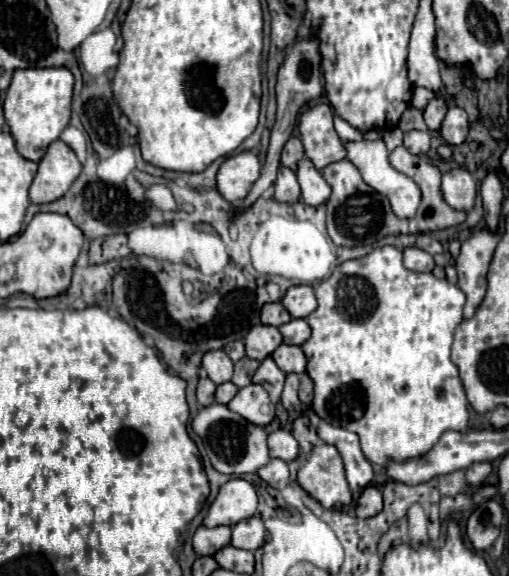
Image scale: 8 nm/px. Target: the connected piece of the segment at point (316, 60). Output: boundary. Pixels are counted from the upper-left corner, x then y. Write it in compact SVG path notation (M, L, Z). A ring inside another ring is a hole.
M300 31L300 35L294 39L294 43L288 47L286 57L280 65L278 71L278 83L276 83L276 99L278 99L278 113L276 113L276 125L272 129L272 137L270 137L270 147L268 147L268 155L266 155L266 163L262 169L260 179L254 183L252 191L248 193L248 197L244 199L244 207L252 205L274 181L276 181L276 171L280 165L280 153L284 143L290 139L294 125L296 125L296 117L302 109L302 105L306 105L312 99L318 99L322 95L322 55L320 55L320 39L314 37L312 31Z

